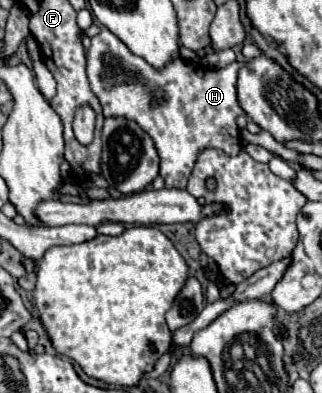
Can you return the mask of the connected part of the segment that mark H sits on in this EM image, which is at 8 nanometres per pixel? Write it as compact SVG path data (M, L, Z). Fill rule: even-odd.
M101 27L101 33L91 39L91 47L87 49L87 77L93 93L99 97L105 117L127 117L141 125L147 131L161 157L159 175L165 179L165 187L169 189L185 189L191 177L191 171L197 163L197 155L205 149L219 149L227 155L239 155L241 151L241 133L237 127L237 117L243 113L237 99L237 71L245 65L245 61L235 61L223 69L209 69L197 63L175 59L163 71L153 69L145 59L133 55L127 45L117 39L107 27Z

